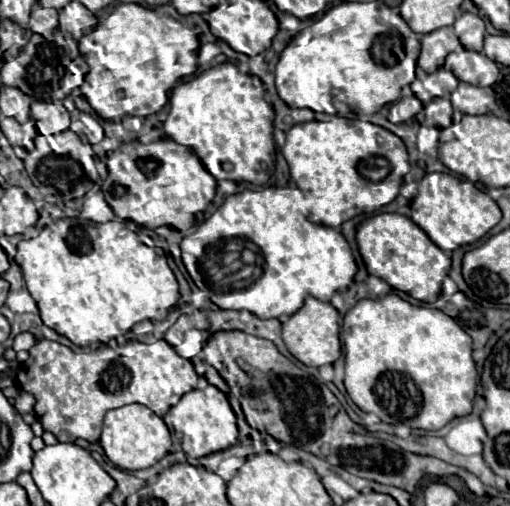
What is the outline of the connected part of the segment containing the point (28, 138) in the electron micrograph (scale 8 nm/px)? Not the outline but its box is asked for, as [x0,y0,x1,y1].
[18,118,37,146]

